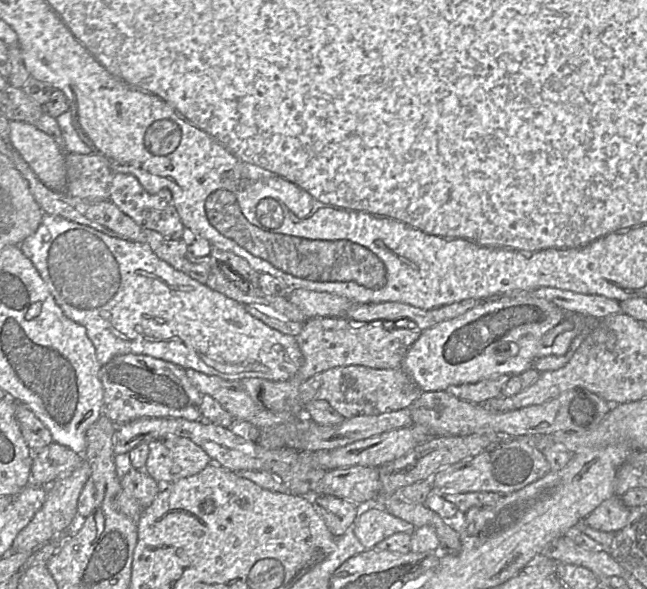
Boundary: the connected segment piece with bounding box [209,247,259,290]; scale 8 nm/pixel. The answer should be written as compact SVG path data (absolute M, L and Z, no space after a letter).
M212 247L209 256L217 261L222 271L231 281L237 280L240 282L240 289L252 290L259 288L259 273L244 258L216 247Z

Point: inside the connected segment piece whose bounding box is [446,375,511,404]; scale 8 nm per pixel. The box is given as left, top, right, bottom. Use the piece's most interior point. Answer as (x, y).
(477, 393)

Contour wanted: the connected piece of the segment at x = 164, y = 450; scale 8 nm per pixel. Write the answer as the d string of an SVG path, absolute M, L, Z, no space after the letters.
M166 436L148 443L149 454L144 471L160 485L168 485L180 479L194 476L213 463L207 453L188 438Z

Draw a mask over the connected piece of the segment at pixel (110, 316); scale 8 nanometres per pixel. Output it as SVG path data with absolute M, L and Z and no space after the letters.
M45 214L37 231L26 238L20 245L20 250L33 263L41 278L46 283L55 302L66 317L86 329L87 336L93 343L97 360L101 365L117 355L139 354L170 362L183 369L190 369L207 375L217 376L227 381L241 381L250 378L260 378L269 381L285 381L299 370L302 363L302 353L297 338L270 328L259 319L247 312L244 305L230 299L220 292L210 289L185 273L176 270L161 260L147 245L109 236L89 226L69 221L62 217Z

